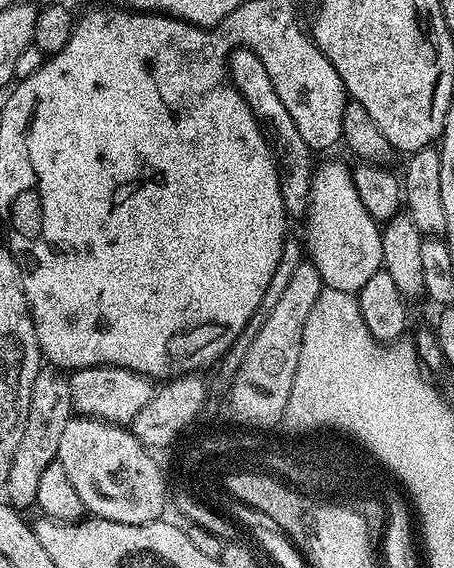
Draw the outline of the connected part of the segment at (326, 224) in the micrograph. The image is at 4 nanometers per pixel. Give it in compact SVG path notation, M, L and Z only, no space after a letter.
M316 164L309 209L303 222L305 239L309 242L308 258L318 269L328 290L359 292L370 277L375 277L375 273L382 270L381 227L378 220L373 219L367 209L363 209L363 201L359 201L359 193L355 193L350 164Z

